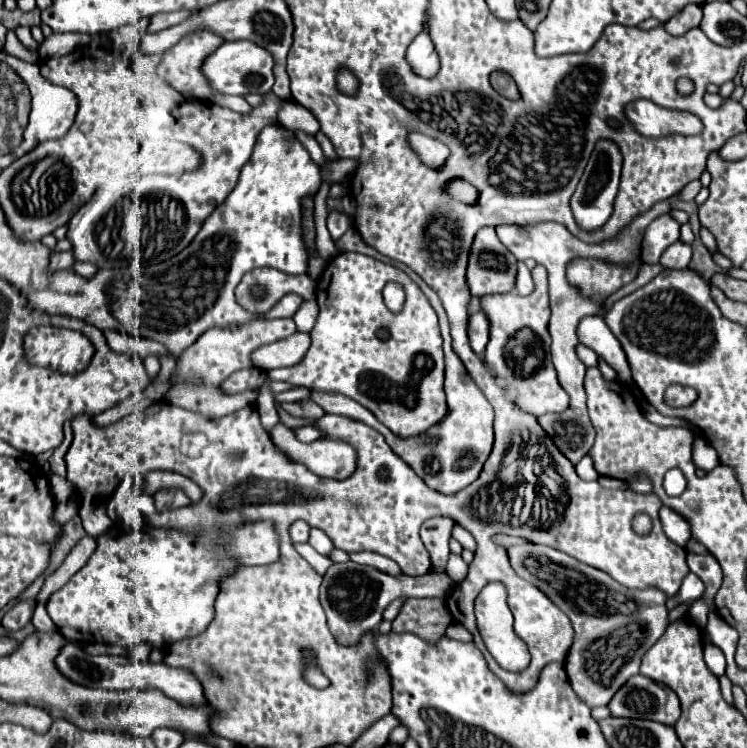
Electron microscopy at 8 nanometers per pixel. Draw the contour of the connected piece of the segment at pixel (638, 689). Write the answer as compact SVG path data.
M635 675L615 693L609 703L611 715L649 719L663 725L675 725L681 717L679 699L663 683L655 683L649 677Z

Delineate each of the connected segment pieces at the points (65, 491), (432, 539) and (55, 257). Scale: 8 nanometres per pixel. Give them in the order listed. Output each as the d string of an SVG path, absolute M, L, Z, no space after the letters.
M53 475L51 477L51 493L55 497L55 501L65 501L69 497L69 483L65 477Z
M435 517L425 521L420 528L420 537L428 553L433 559L433 569L445 571L447 557L449 557L449 539L452 536L453 521L447 517Z
M63 251L63 253L53 253L51 255L51 269L71 269L75 263L73 253L71 251Z

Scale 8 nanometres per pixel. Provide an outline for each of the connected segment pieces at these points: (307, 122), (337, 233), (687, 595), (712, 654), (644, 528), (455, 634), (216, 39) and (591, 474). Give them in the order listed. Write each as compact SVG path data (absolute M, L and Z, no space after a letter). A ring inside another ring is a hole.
M289 101L279 109L277 121L289 131L303 131L311 137L315 137L319 131L319 123L315 121L313 113L309 113L307 109L301 109L301 105L295 101Z
M343 211L329 213L329 217L327 217L327 229L329 229L333 241L337 241L347 229L351 229L351 225L353 225L351 217L347 213L343 213Z
M689 573L689 575L683 579L677 595L667 600L667 608L671 610L677 607L679 603L693 603L693 601L701 599L703 595L705 595L705 585L697 579L697 575Z
M705 645L705 663L709 671L715 673L715 677L721 677L725 673L725 655L715 645Z
M638 514L633 519L632 526L637 534L645 535L651 530L652 527L651 519L646 514Z
M451 623L449 627L447 627L447 633L445 633L447 637L453 637L453 639L457 639L457 641L473 641L473 635L461 625L461 623Z
M199 29L199 31L187 33L177 45L173 45L171 49L167 49L161 55L161 63L155 69L155 73L157 73L157 77L161 81L165 81L169 87L173 87L179 95L191 95L195 99L211 99L211 97L215 97L217 91L205 79L205 75L201 71L201 65L207 59L207 55L213 53L221 43L223 43L223 37L217 35L217 33L211 33L207 29Z
M585 455L577 465L575 465L575 469L577 469L577 473L579 473L579 477L581 479L587 479L587 481L597 481L599 479L599 473L595 471L595 465L593 465L593 459L589 457L589 455Z

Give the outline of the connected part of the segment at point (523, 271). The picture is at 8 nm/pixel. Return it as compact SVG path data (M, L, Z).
M519 261L519 281L517 281L517 293L519 295L529 295L535 289L533 279L531 279L531 271L525 267L525 263Z

